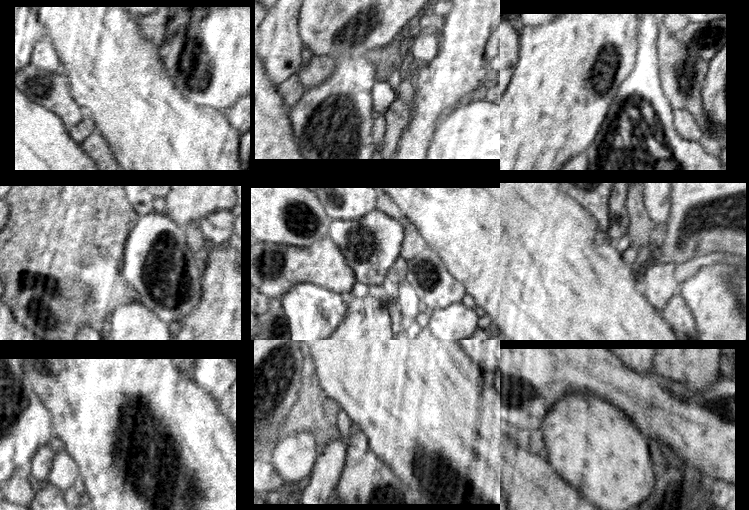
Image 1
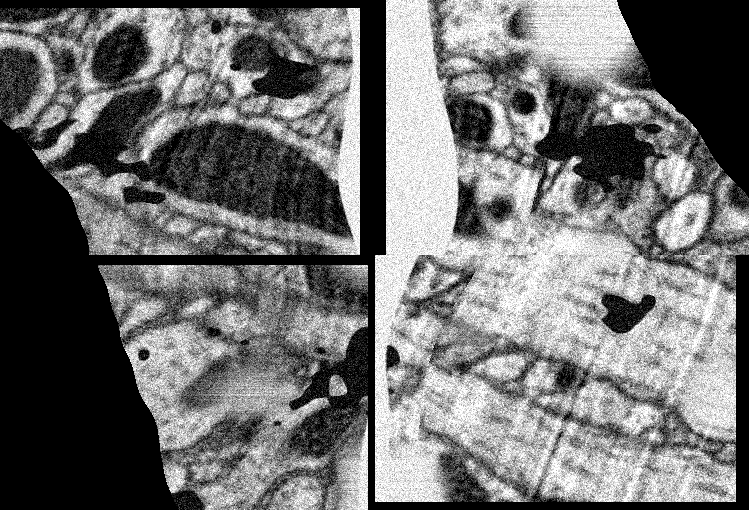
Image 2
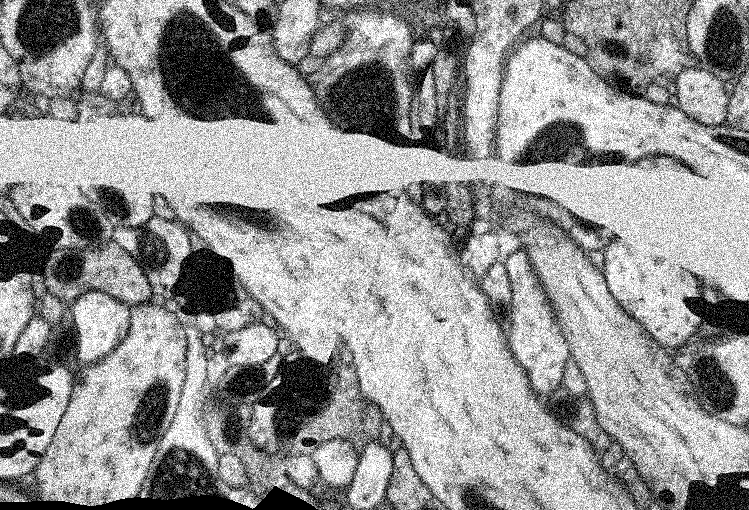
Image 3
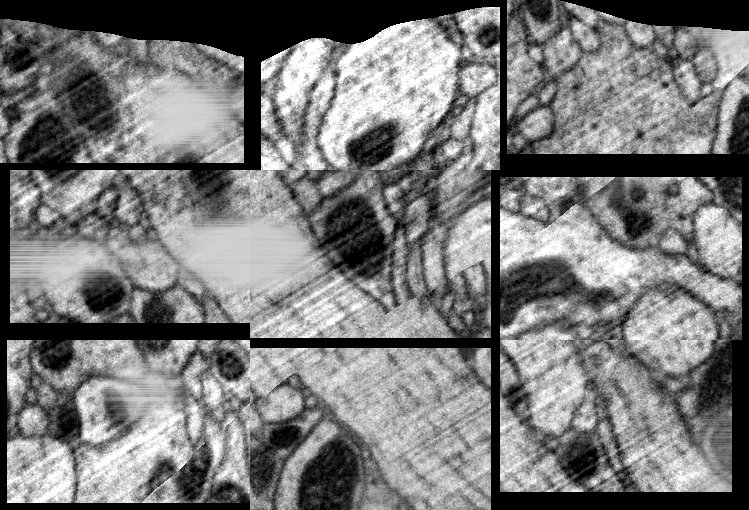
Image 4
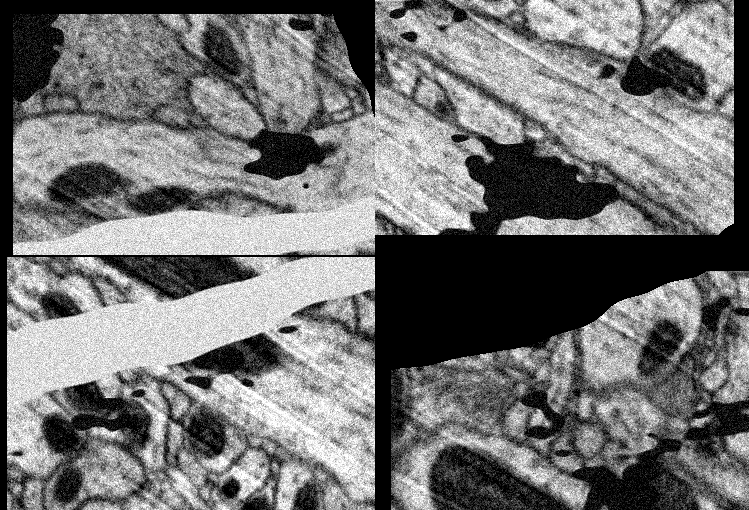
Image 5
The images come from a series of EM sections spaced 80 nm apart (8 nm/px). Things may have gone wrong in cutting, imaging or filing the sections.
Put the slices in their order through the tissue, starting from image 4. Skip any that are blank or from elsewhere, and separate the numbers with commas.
4, 1, 3, 5, 2

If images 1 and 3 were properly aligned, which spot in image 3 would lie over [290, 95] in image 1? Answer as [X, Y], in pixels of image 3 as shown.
[313, 67]

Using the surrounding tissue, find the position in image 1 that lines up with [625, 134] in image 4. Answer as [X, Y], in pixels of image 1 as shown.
[71, 232]

